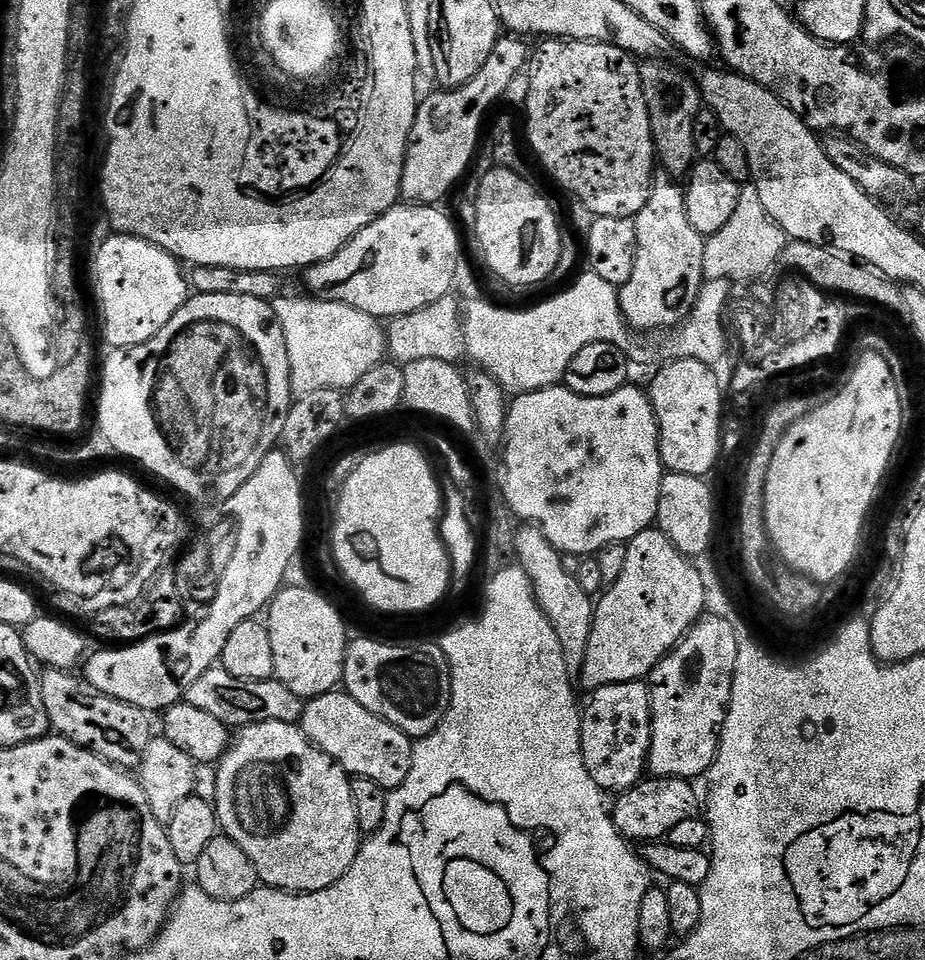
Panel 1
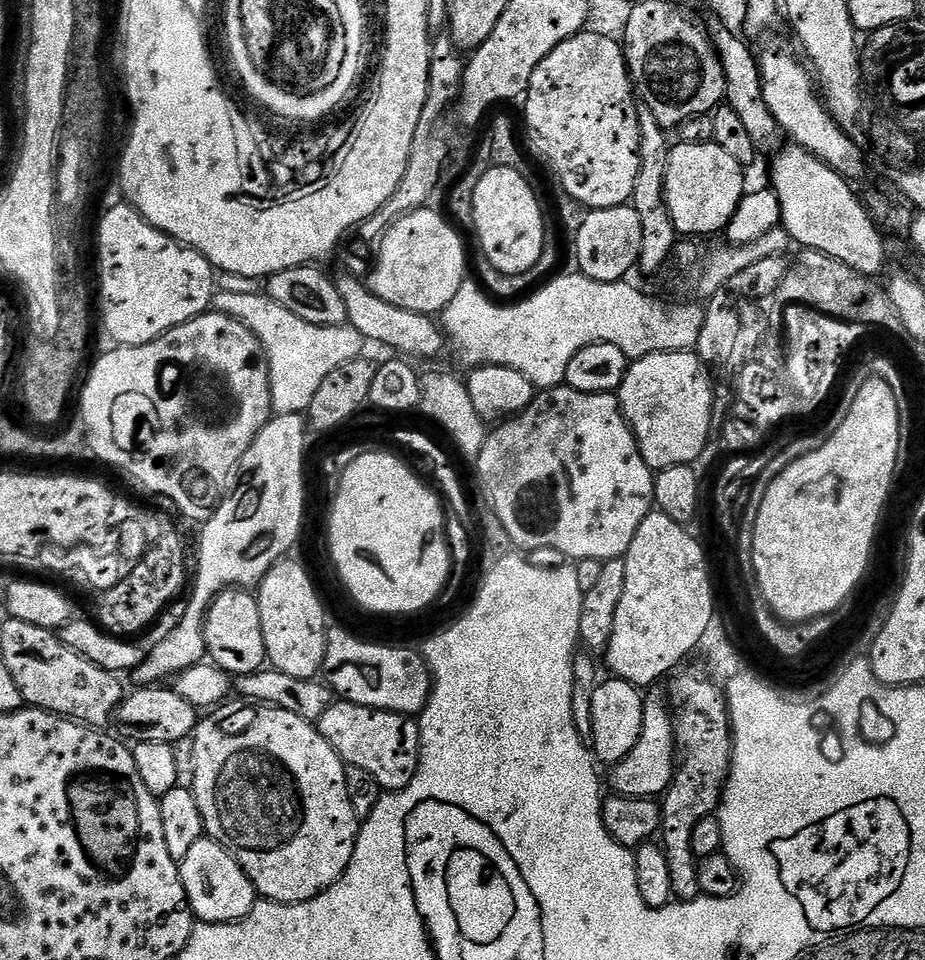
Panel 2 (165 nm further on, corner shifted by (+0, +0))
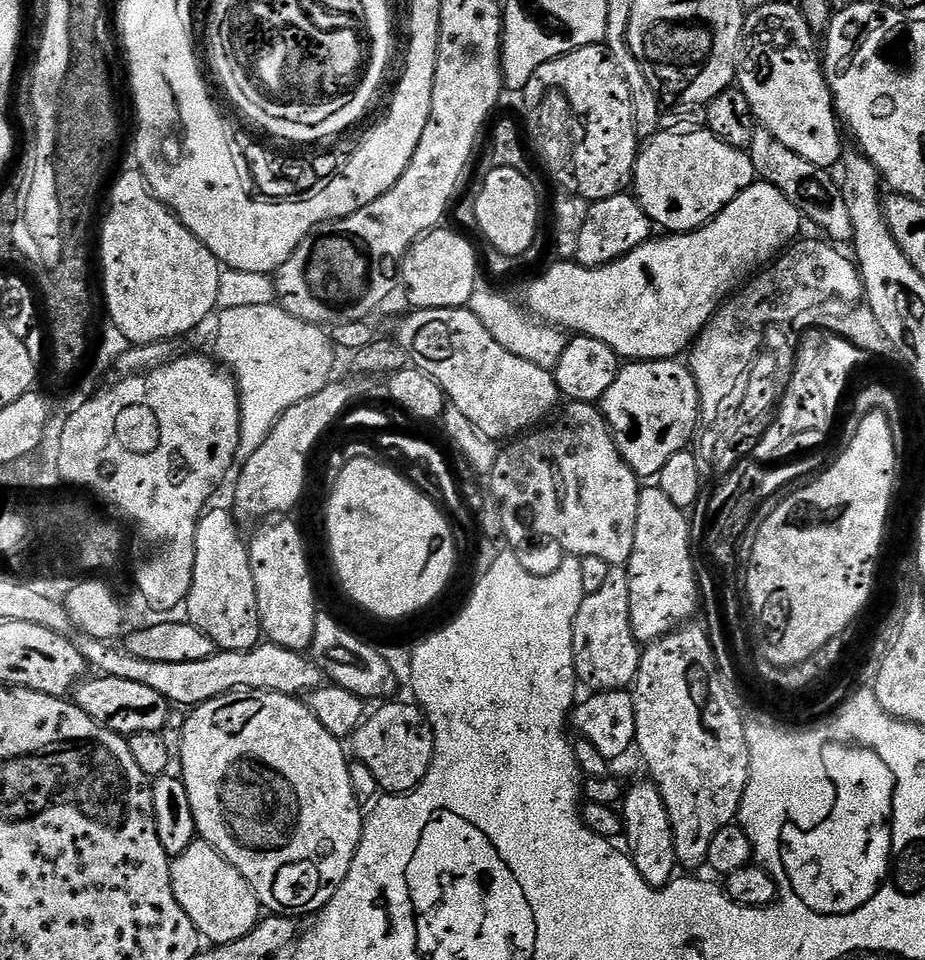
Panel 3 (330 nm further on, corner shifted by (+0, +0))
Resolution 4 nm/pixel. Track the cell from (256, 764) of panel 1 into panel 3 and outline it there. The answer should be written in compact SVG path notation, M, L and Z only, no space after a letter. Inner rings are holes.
M251 690L228 692L224 696L214 698L205 704L195 705L195 707L187 713L184 721L184 731L181 734L182 774L183 782L186 786L186 794L190 794L190 810L194 810L194 822L196 823L199 839L205 840L210 847L216 848L218 854L222 854L222 858L226 858L226 862L230 862L230 866L234 866L234 870L238 870L238 874L242 874L242 878L246 878L246 882L252 887L257 898L260 899L261 909L267 910L269 913L278 916L287 916L289 918L301 918L300 916L308 915L308 917L311 917L313 914L319 913L320 909L328 905L330 898L334 898L338 886L342 886L346 874L350 874L350 862L354 862L354 854L358 850L358 842L362 838L365 817L362 815L362 812L360 816L362 804L361 801L357 800L356 795L354 794L354 786L350 786L350 770L348 769L350 760L349 757L344 757L344 748L345 745L337 740L334 734L330 734L330 730L326 730L326 726L322 726L322 722L318 722L318 718L314 718L314 714L308 709L308 705L303 699L294 696L283 696L277 692L254 692Z

